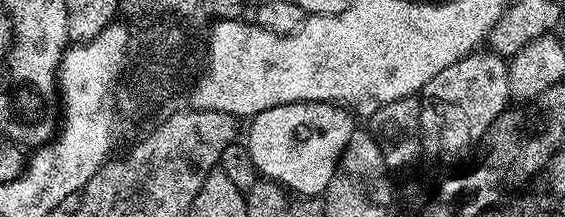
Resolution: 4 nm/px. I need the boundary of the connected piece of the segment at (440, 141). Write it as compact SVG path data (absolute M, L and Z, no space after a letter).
M476 51L467 57L462 57L457 63L453 63L449 67L445 67L445 71L440 71L439 74L433 75L433 79L429 79L429 83L425 83L425 87L421 91L421 96L419 97L419 110L421 111L421 131L423 132L423 152L421 154L422 160L428 161L435 169L451 169L447 171L455 171L458 165L466 166L467 160L471 157L471 152L478 150L480 148L482 139L484 135L489 131L489 127L502 115L502 113L508 108L509 102L507 100L512 100L513 94L511 91L511 70L509 68L508 62L504 58L500 57L498 54L492 51Z

